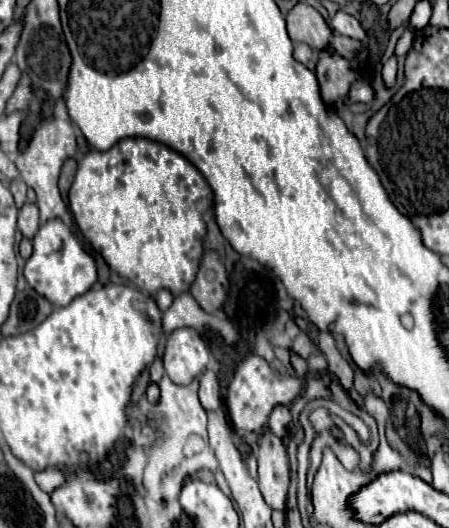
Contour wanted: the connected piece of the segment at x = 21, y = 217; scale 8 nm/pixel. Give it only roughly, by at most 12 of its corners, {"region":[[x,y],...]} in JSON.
{"region":[[26,202],[18,212],[18,230],[32,238],[40,228],[38,206]]}

